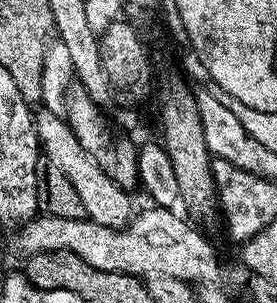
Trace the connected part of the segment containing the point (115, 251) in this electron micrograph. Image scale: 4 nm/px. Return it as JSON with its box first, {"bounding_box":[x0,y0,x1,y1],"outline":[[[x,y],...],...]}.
{"bounding_box":[16,205,224,285],"outline":[[[155,205],[149,208],[141,215],[139,212],[126,229],[98,225],[87,217],[63,219],[40,213],[17,230],[21,231],[16,235],[16,247],[24,257],[47,251],[69,251],[82,257],[86,265],[94,265],[94,269],[110,273],[126,273],[137,277],[178,277],[193,285],[223,284],[224,267],[215,249],[196,232],[199,230],[175,210]]]}

